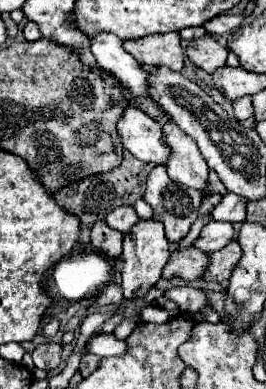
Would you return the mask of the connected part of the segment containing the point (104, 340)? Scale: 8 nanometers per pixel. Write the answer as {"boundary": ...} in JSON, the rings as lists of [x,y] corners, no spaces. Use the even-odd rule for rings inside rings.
{"boundary":[[[100,334],[88,340],[88,348],[92,354],[106,358],[106,356],[122,356],[128,346],[124,340],[118,340],[114,334]]]}

